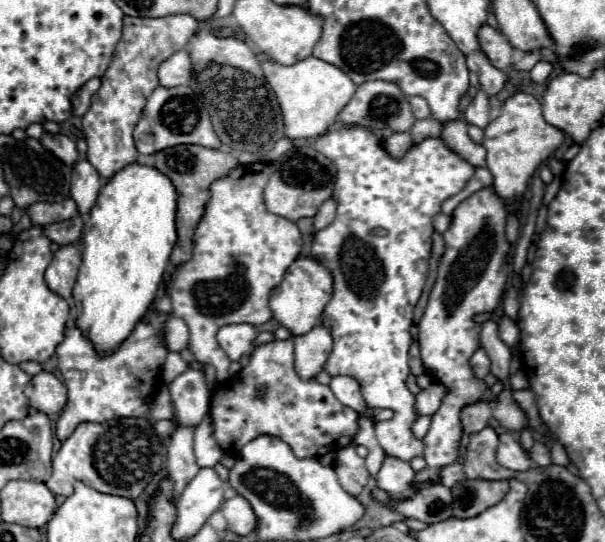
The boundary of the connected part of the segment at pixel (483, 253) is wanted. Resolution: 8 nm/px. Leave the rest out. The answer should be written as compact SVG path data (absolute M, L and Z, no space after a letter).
M484 187L454 209L450 227L444 233L446 251L440 259L438 279L432 287L428 307L418 323L418 341L424 367L436 381L448 387L448 395L434 413L430 431L424 437L424 459L428 467L416 473L416 481L422 485L436 483L440 467L454 463L458 457L456 447L462 437L460 409L484 397L486 385L472 373L468 359L480 347L482 325L474 321L474 315L496 309L510 277L510 243L504 235L506 215L506 201L500 199L492 187Z

